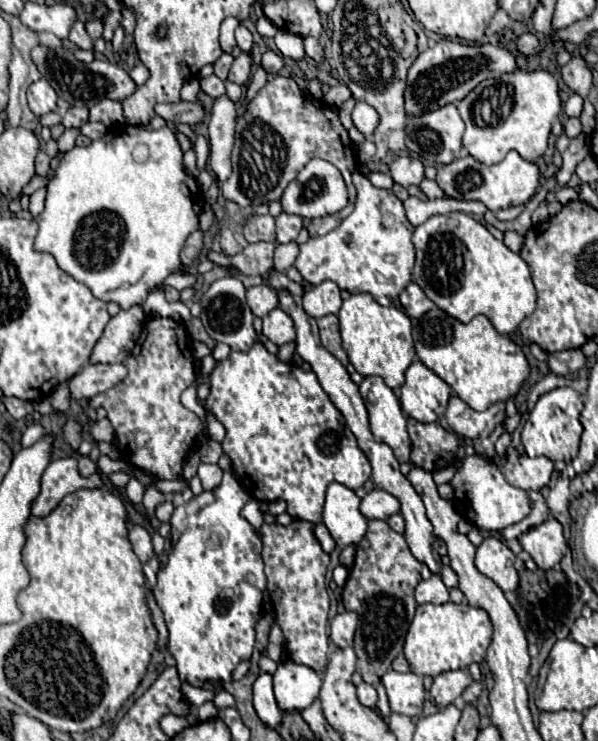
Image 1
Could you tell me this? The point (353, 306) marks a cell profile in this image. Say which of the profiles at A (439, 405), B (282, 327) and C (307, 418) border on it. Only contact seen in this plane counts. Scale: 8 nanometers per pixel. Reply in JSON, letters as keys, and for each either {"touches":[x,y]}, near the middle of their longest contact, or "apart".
{"A":{"touches":[404,372]},"B":"apart","C":"apart"}

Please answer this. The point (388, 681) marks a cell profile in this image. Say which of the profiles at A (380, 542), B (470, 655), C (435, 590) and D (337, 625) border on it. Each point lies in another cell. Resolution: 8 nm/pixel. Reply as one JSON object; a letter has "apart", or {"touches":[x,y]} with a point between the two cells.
{"A":{"touches":[384,674]},"B":{"touches":[417,673]},"C":"apart","D":"apart"}

